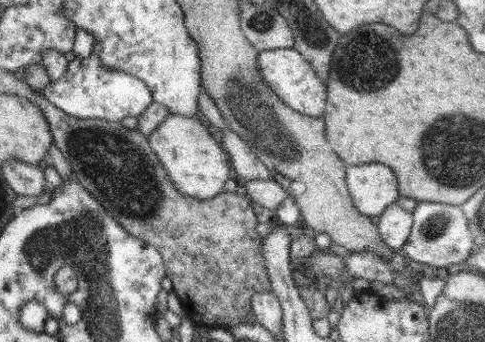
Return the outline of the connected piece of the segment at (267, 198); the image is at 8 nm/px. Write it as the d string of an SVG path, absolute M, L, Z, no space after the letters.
M272 178L269 180L240 181L247 190L247 197L261 213L270 213L287 197L286 190Z

